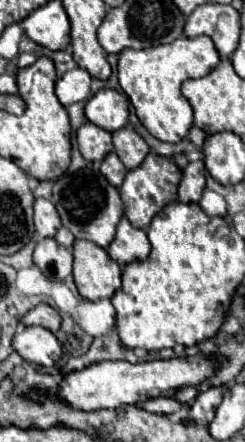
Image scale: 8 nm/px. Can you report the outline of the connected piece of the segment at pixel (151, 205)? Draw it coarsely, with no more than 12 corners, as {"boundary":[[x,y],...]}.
{"boundary":[[149,154],[119,188],[125,216],[147,228],[177,200],[179,166]]}

